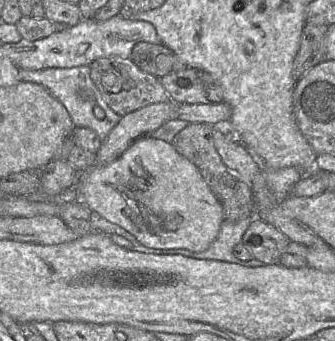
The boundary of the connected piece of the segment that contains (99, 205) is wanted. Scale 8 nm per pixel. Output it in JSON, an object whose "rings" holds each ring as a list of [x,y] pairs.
{"rings":[[[152,137],[137,139],[110,164],[78,172],[71,190],[73,200],[77,198],[149,248],[204,251],[223,222],[222,205],[196,165],[179,154],[171,142]]]}

